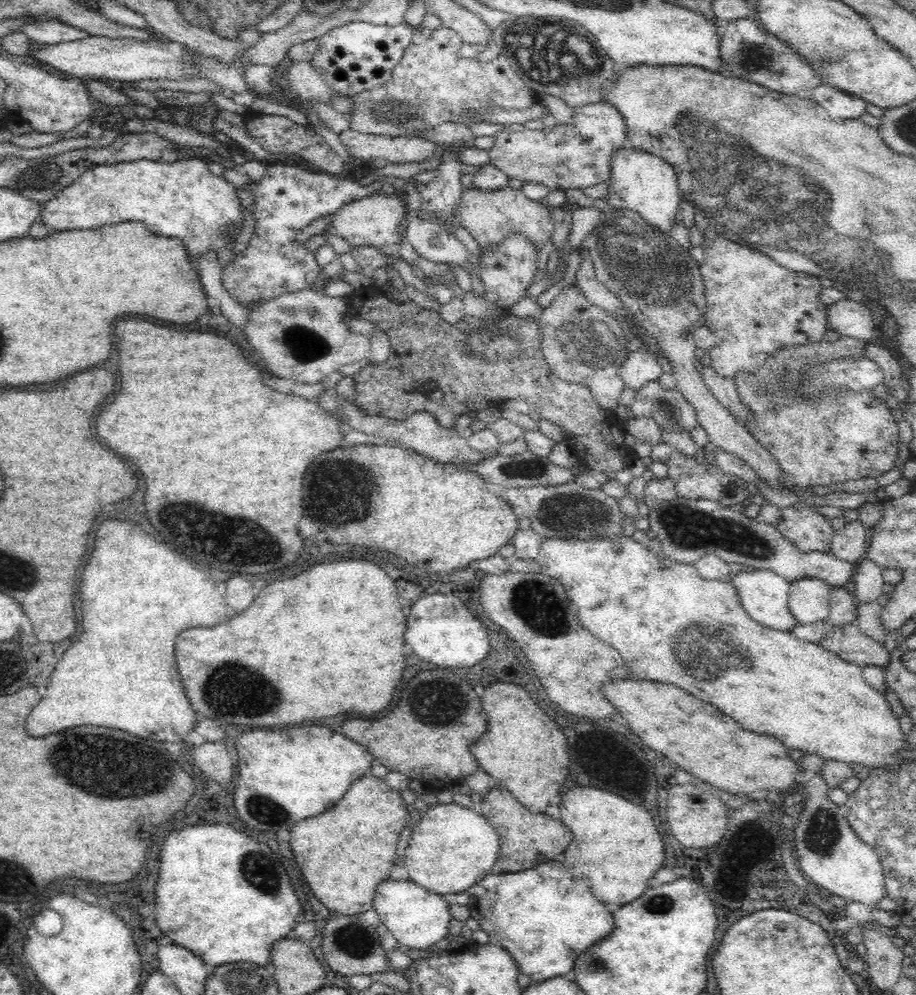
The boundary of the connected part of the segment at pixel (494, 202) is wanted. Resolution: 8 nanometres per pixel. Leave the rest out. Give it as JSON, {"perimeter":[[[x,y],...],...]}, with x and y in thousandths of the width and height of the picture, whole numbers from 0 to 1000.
{"perimeter":[[[516,186],[508,189],[504,204],[498,213],[497,223],[509,230],[522,243],[526,251],[539,251],[550,240],[560,235],[572,236],[585,248],[585,255],[602,241],[605,233],[602,208],[594,208],[587,201],[575,199],[570,190],[553,187],[527,193]]]}

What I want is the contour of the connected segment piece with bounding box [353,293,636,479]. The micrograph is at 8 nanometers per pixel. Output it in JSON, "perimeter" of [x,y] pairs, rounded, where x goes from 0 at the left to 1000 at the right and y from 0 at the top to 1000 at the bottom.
{"perimeter":[[[414,294],[404,295],[402,299],[395,295],[395,306],[393,302],[386,302],[386,308],[391,308],[391,319],[406,324],[424,337],[427,348],[426,358],[420,365],[400,368],[385,378],[388,405],[400,415],[441,422],[452,414],[463,412],[476,418],[478,426],[493,431],[498,418],[502,416],[543,410],[550,401],[568,400],[578,406],[581,414],[588,416],[590,421],[595,420],[611,428],[624,452],[638,452],[648,470],[665,481],[670,481],[681,466],[686,467],[694,460],[691,449],[680,446],[682,434],[670,415],[655,409],[640,387],[618,384],[603,374],[591,349],[588,325],[583,321],[561,319],[552,312],[543,324],[528,324],[508,317],[502,324],[489,326],[475,312],[461,310],[450,302],[431,305],[428,296],[417,297]]]}

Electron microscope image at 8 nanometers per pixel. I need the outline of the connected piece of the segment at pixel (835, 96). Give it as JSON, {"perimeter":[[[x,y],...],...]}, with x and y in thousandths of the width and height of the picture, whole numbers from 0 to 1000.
{"perimeter":[[[897,83],[886,91],[889,101],[908,120],[936,120],[944,114],[947,103],[934,96]]]}

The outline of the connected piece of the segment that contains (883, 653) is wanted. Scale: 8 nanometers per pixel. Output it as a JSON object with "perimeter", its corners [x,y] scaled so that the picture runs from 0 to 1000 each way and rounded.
{"perimeter":[[[933,625],[908,629],[908,633],[895,641],[891,647],[900,652],[913,656],[924,665],[937,669],[967,669],[969,661],[974,658],[965,648],[956,646],[943,637]]]}

